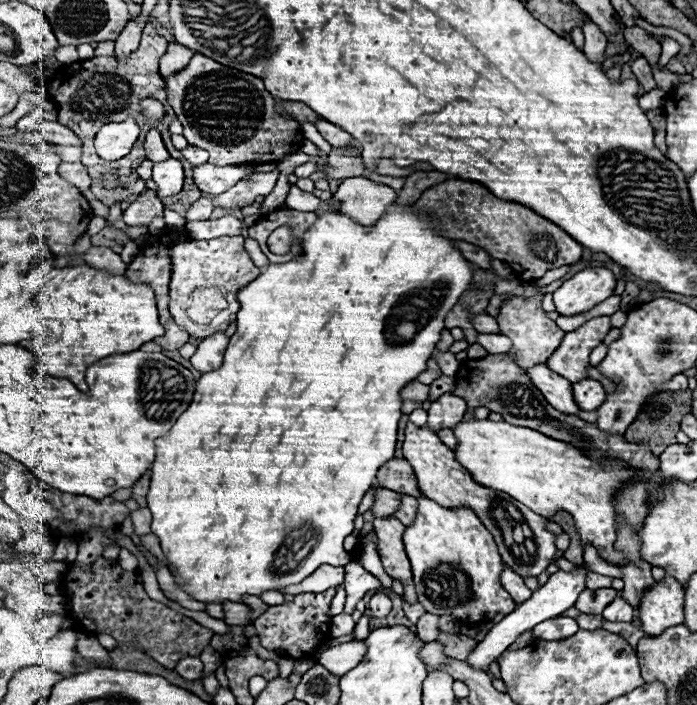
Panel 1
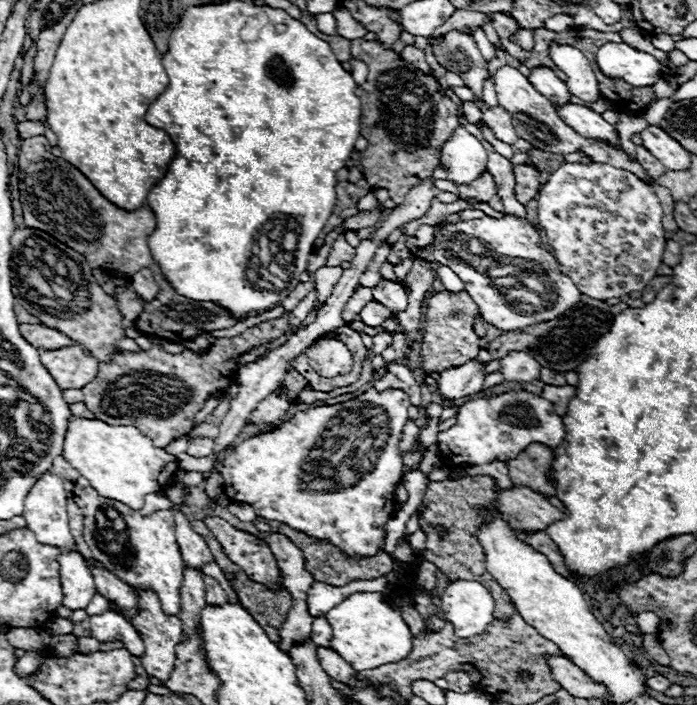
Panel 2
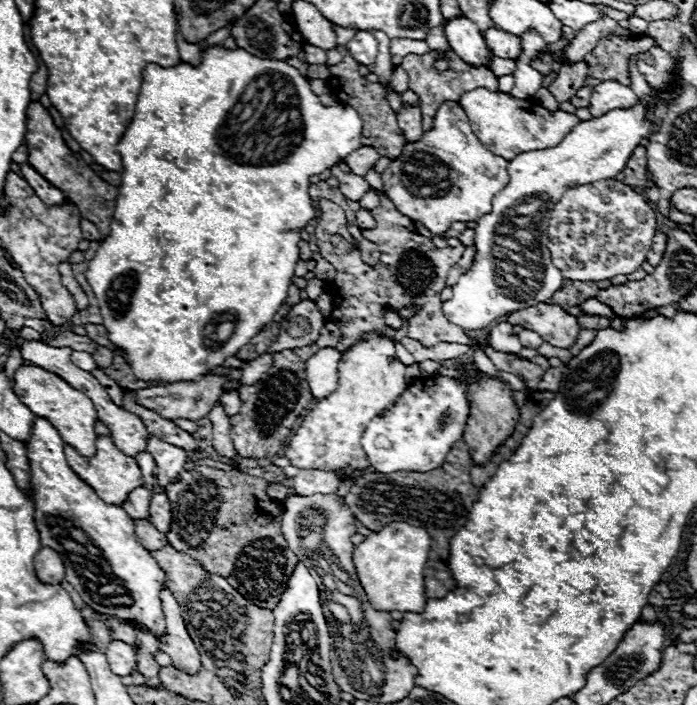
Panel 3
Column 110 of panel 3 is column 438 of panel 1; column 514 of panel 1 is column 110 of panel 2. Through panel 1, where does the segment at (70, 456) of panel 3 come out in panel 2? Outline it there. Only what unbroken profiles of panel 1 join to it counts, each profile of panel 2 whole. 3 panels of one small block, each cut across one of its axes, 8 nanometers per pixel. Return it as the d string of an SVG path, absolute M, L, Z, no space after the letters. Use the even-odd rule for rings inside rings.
M76 484L72 494L84 514L84 540L92 556L128 586L156 592L166 614L180 614L180 586L186 564L176 542L172 510L160 510L144 518L138 510L126 508L126 504L98 496L92 486Z

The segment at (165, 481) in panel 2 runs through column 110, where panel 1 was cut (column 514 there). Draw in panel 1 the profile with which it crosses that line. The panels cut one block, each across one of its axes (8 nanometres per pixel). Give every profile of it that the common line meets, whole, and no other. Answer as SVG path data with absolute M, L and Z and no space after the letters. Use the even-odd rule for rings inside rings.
M504 420L460 422L454 428L454 434L458 438L458 448L454 450L456 460L470 470L478 484L506 492L548 520L554 520L558 512L568 512L574 520L582 546L592 544L608 564L622 566L628 562L624 554L614 548L618 528L614 498L622 484L634 480L634 470L626 464L606 458L590 460L572 444L548 438L524 426L512 426Z

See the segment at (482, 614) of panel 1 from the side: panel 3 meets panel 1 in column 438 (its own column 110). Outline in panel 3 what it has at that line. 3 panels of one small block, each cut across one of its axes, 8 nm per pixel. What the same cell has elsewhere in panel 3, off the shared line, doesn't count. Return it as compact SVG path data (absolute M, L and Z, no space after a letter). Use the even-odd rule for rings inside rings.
M36 418L32 434L34 436L28 440L28 448L26 448L30 456L32 480L36 488L36 494L32 496L32 500L36 506L38 522L42 522L40 520L42 516L50 520L50 526L42 526L42 524L38 526L40 544L60 552L62 562L66 564L66 580L74 586L74 590L82 596L82 600L92 610L110 614L122 620L142 622L156 638L160 638L166 632L166 620L164 620L162 600L160 600L160 592L166 588L166 572L140 544L132 518L122 508L100 500L96 492L84 480L80 480L78 474L68 466L64 456L64 440L60 438L58 430L48 420Z

